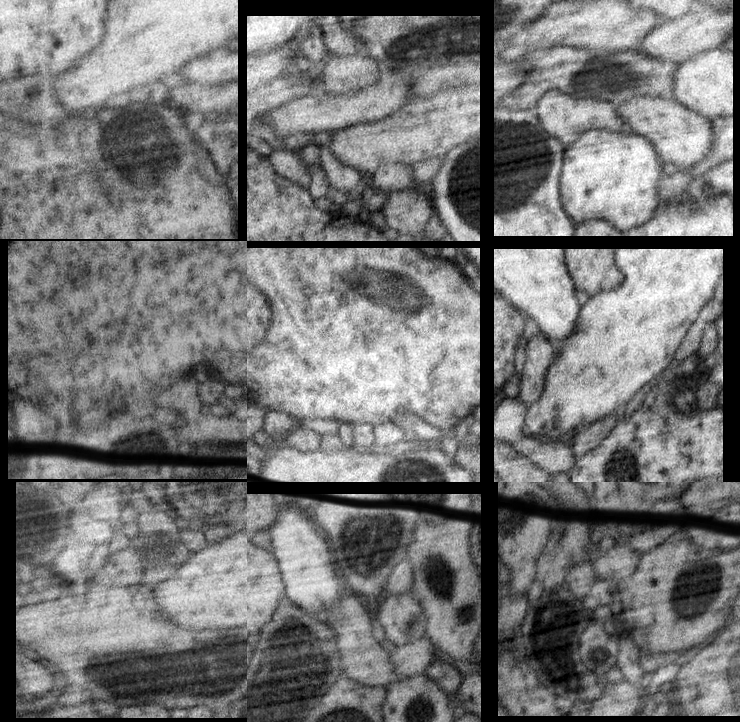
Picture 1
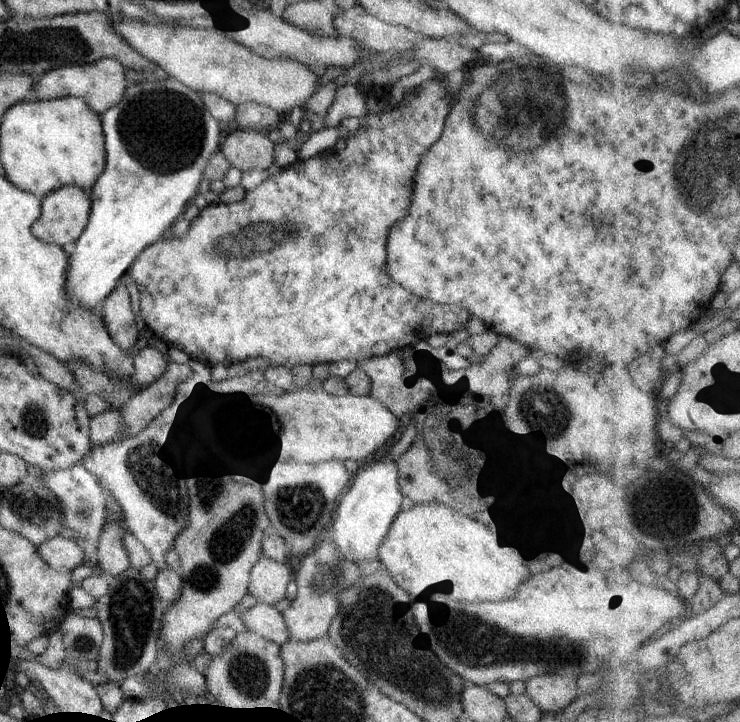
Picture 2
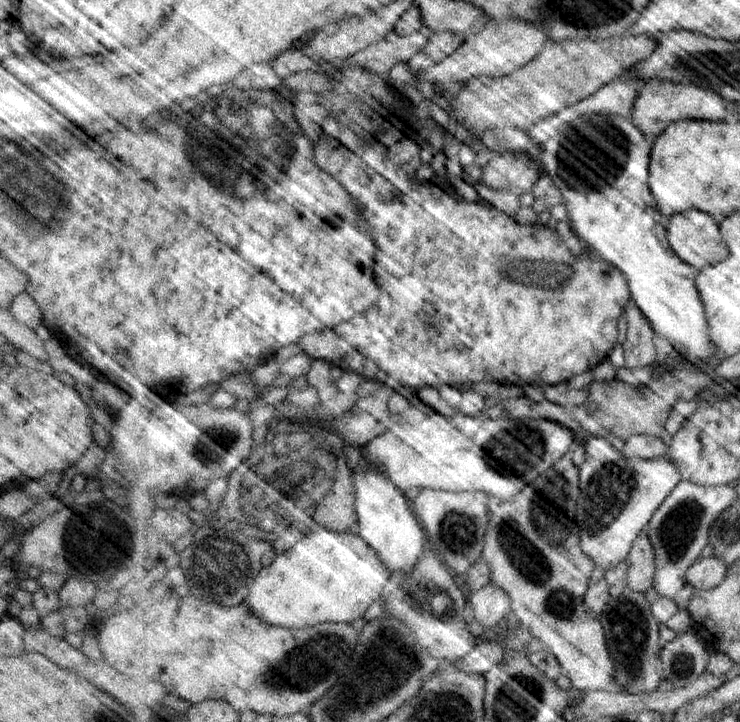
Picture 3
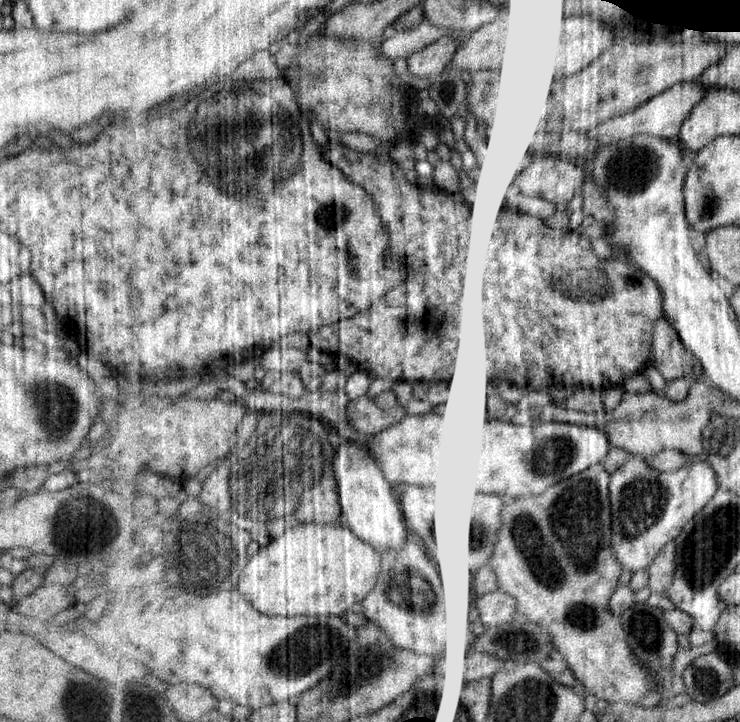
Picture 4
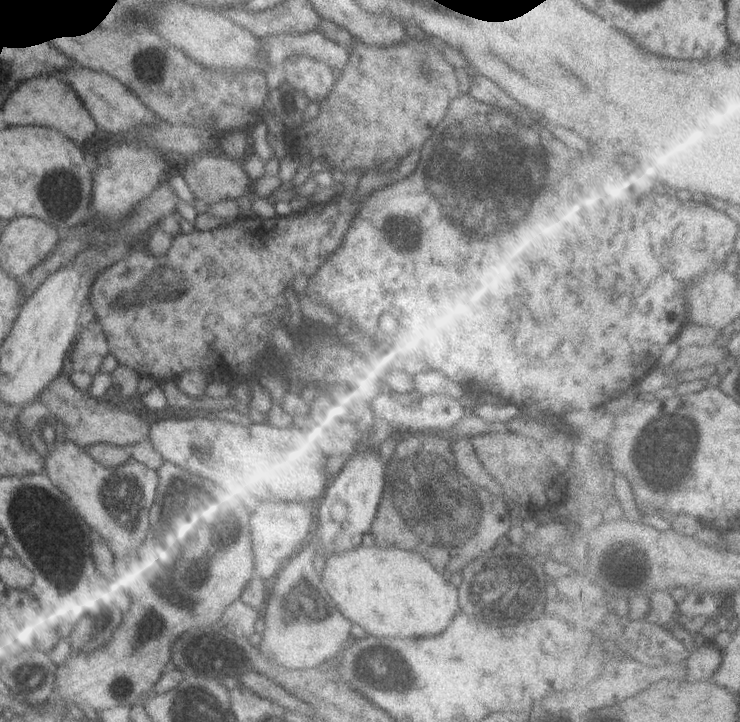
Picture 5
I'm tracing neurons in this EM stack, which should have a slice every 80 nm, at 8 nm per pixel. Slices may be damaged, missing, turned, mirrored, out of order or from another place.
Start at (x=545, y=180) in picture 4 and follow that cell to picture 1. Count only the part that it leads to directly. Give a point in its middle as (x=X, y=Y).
(x=407, y=211)

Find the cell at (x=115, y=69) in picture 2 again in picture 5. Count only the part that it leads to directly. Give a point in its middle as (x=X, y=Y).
(x=46, y=101)

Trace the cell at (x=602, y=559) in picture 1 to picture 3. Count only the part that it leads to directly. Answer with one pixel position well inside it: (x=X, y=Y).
(x=708, y=573)

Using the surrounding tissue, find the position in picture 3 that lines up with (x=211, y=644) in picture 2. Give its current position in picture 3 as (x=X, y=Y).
(x=550, y=669)

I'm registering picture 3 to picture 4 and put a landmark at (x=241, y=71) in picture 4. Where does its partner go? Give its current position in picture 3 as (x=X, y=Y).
(x=241, y=82)

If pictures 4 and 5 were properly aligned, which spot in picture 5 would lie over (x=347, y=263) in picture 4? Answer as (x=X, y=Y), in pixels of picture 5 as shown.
(x=389, y=279)

